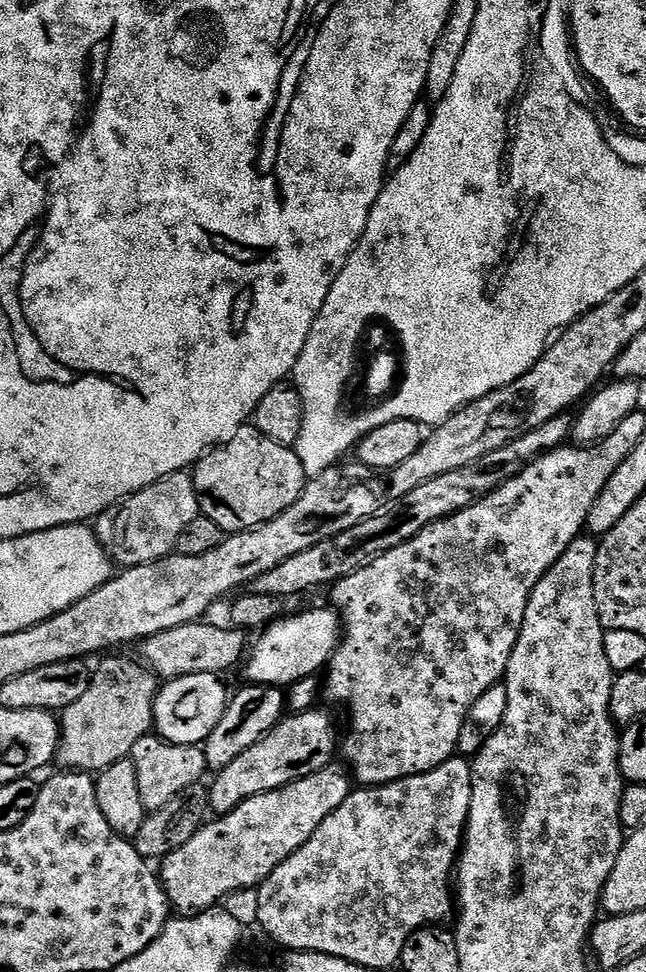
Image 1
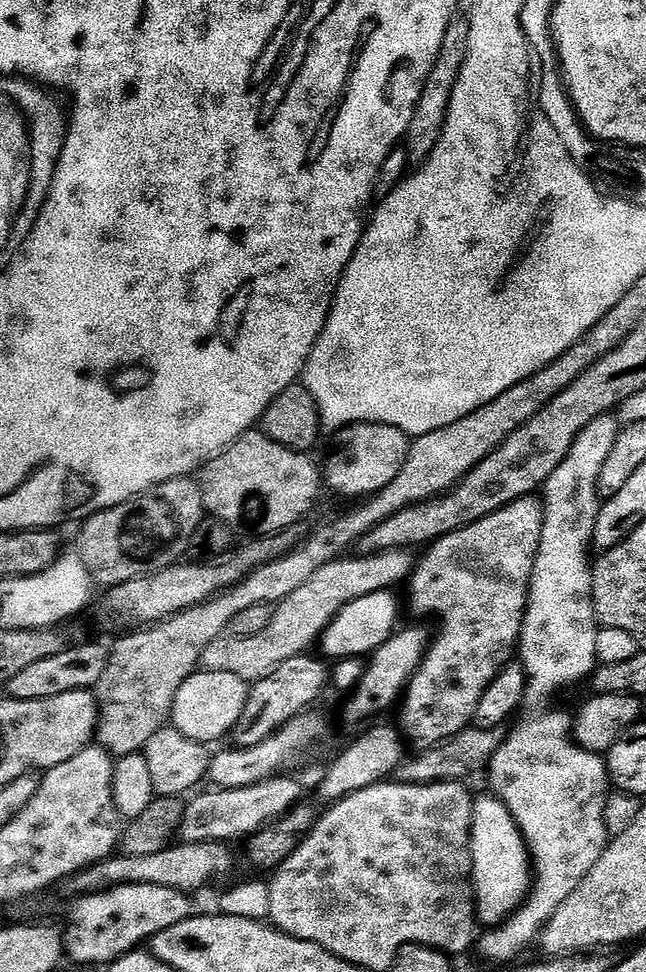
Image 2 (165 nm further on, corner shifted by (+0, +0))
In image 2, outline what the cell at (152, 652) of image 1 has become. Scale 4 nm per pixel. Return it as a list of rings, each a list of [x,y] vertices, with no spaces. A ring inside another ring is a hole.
[[[390,550],[389,552],[379,552],[369,556],[361,556],[359,554],[353,556],[353,560],[341,558],[332,560],[326,566],[322,566],[322,570],[318,570],[318,574],[314,574],[314,578],[310,578],[310,582],[305,582],[303,586],[298,586],[298,590],[294,590],[294,594],[287,596],[281,604],[275,605],[270,618],[270,626],[266,626],[266,630],[262,630],[262,634],[254,634],[254,638],[234,638],[225,634],[220,639],[210,642],[210,646],[206,646],[204,651],[203,667],[210,672],[234,674],[246,682],[255,682],[266,678],[271,672],[278,670],[278,666],[282,666],[282,662],[286,662],[295,656],[305,655],[311,649],[308,647],[311,644],[313,647],[323,636],[326,626],[330,624],[332,619],[347,604],[354,602],[354,598],[366,598],[366,594],[395,589],[397,587],[395,584],[400,583],[401,585],[412,575],[414,556],[408,550],[402,552]]]

